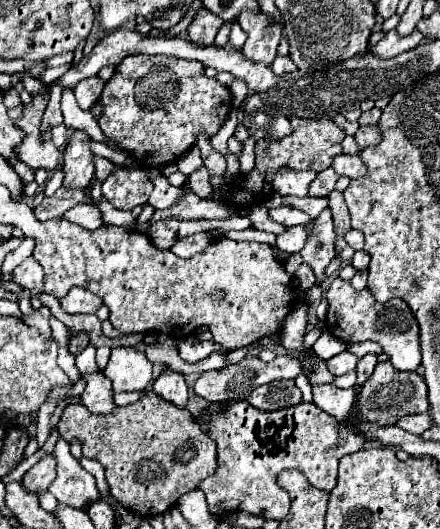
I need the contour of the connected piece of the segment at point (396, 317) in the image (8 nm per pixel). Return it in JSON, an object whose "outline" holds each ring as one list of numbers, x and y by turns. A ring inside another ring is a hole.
{"outline":[[335,278,327,290,329,310,327,310,327,330,339,340,351,344,361,340,373,340,381,344,383,352,389,356,397,370,417,370,421,364,419,350,419,326,409,306,401,298,393,298,385,304,377,302,367,290,353,290,349,280]]}

